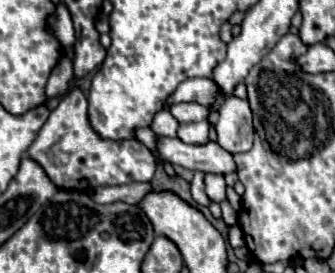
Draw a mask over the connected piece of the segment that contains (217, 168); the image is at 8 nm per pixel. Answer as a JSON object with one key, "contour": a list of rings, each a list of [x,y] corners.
{"contour":[[[158,136],[156,154],[158,160],[162,162],[178,164],[190,170],[214,172],[214,174],[228,174],[236,170],[232,154],[220,148],[216,142],[208,142],[204,146],[192,146],[192,144],[184,144],[180,138]]]}

